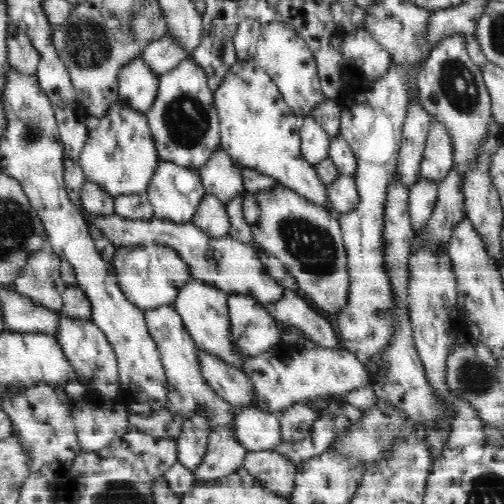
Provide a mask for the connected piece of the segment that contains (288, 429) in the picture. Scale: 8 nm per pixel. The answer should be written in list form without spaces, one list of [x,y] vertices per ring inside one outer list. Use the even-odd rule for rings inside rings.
[[[294,403],[290,408],[278,412],[282,441],[298,442],[309,435],[318,413],[305,403]]]

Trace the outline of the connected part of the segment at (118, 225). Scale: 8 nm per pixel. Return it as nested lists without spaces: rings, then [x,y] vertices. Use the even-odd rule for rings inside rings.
[[[116,213],[108,218],[96,219],[94,225],[112,242],[114,248],[147,244],[169,246],[188,265],[192,279],[219,288],[228,295],[251,296],[263,305],[274,304],[284,296],[284,288],[265,273],[262,263],[257,257],[258,247],[234,240],[229,234],[214,238],[199,230],[192,223],[175,224],[172,221],[156,218],[150,221],[126,220],[120,219]]]

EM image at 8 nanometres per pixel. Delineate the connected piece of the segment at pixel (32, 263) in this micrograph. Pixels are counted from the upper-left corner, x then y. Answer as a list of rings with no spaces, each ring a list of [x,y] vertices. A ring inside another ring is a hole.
[[[38,251],[23,266],[11,287],[33,303],[60,312],[67,287],[60,272],[61,260],[54,252]]]

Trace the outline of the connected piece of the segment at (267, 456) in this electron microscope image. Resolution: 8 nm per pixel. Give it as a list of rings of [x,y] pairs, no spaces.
[[[273,449],[250,452],[243,458],[243,467],[266,491],[291,500],[295,487],[297,466],[283,454]]]

